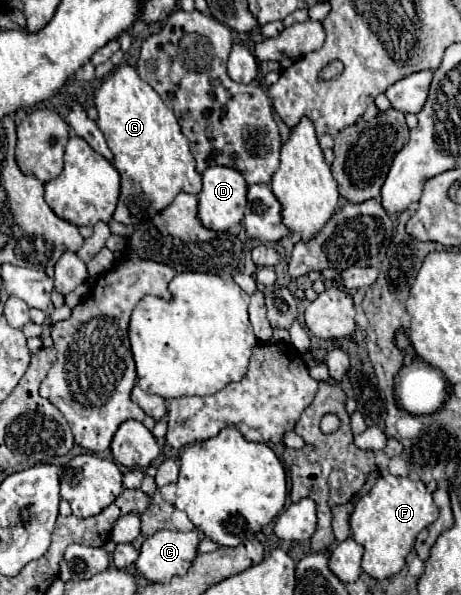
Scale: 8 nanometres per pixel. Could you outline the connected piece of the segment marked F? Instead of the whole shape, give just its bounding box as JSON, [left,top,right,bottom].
[351,473,439,579]

